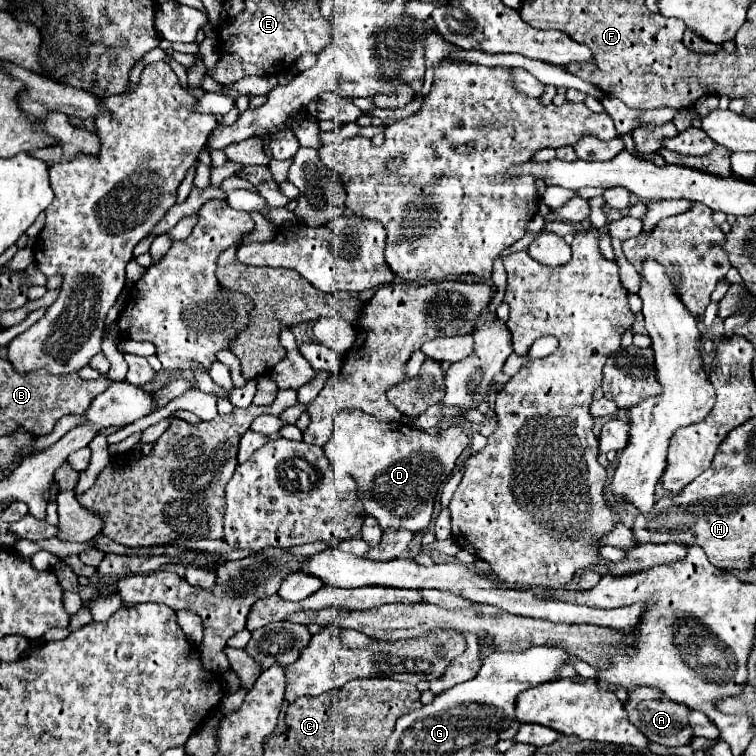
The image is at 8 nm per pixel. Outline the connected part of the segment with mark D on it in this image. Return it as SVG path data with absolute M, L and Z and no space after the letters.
M346 409L336 415L334 431L332 431L332 437L326 443L324 451L330 457L332 465L334 463L342 465L356 479L358 493L360 493L360 499L364 501L366 513L378 521L378 525L384 533L388 529L396 529L396 531L408 529L408 531L416 533L416 531L422 531L428 527L436 493L438 493L440 485L446 483L448 477L452 475L452 469L456 467L456 461L458 461L460 453L468 447L468 443L470 443L470 437L466 435L466 431L460 425L450 425L444 431L432 433L432 431L422 431L422 429L402 425L396 421L386 423L386 421L380 421L358 409Z

